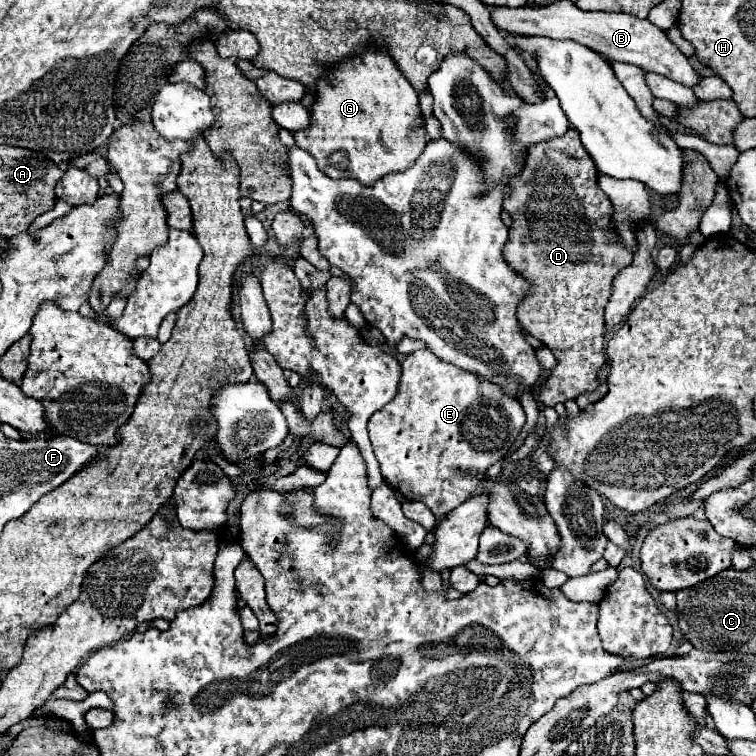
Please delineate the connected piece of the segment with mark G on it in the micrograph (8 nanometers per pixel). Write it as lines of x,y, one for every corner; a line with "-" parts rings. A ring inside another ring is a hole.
371,43
363,53
353,55
353,59
345,59
333,63
325,69
317,83
315,103
309,107
313,113
313,121
309,129
293,131
295,145
303,151
311,153
317,159
319,169
331,179
357,179
363,185
373,185
377,179
391,171
407,169
425,147
425,129
421,127
421,109
417,91
401,73
393,57
387,53
383,43

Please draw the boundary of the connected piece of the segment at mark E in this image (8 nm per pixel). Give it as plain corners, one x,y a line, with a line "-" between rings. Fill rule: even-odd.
425,349
407,355
407,359
401,363
397,397
393,397
393,401
385,405
385,409
379,409
369,419
367,427
375,457
381,465
383,479
405,499
425,503
431,513
441,519
457,505
467,501
471,495
475,495
481,483
477,481
477,477
463,475
463,471
475,469
477,473
485,473
509,451
523,425
525,411
521,403
513,397
505,397
501,385
493,385
481,377
475,377
475,373
445,363

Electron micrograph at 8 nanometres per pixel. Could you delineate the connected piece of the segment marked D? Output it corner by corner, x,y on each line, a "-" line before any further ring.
571,127
565,135
527,149
525,167
521,175
509,181
509,195
503,201
503,209
513,217
509,239
503,245
503,255
507,265
531,285
517,307
517,319
525,331
547,345
557,359
555,369
551,369
547,381
537,389
537,401
543,405
565,403
567,399
575,399
581,393
597,389
597,373
605,365
605,305
611,297
615,275
633,261
633,253
615,239
611,201
599,189
597,177
597,167
593,165
589,153
585,153
577,129

